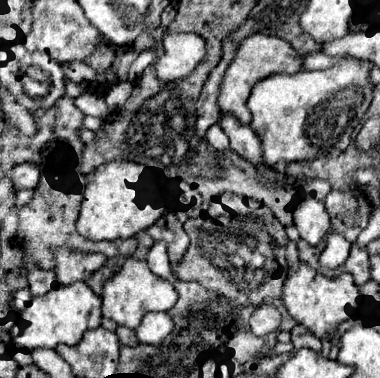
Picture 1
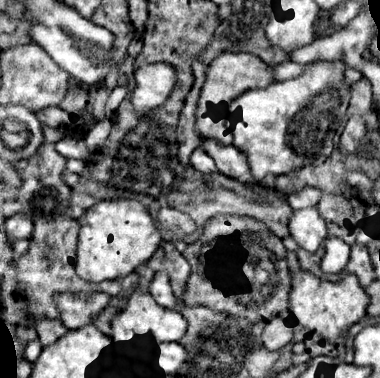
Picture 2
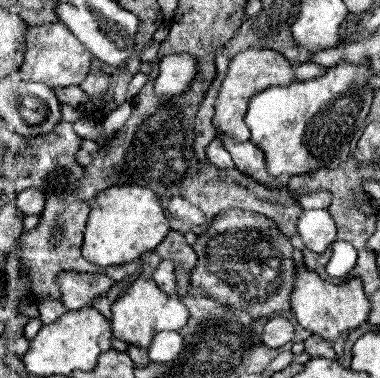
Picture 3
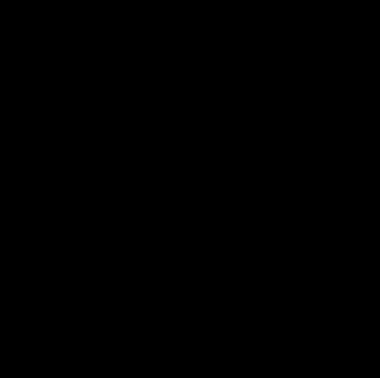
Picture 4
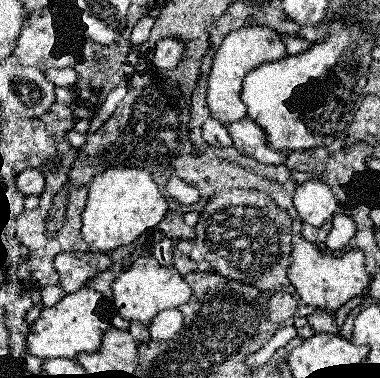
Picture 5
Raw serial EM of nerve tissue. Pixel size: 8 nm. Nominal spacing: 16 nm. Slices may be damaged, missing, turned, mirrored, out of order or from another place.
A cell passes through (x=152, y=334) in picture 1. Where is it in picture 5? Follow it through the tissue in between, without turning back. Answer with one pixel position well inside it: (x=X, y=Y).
(x=166, y=325)

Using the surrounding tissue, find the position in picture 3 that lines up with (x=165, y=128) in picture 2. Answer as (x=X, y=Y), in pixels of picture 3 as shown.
(x=184, y=118)

